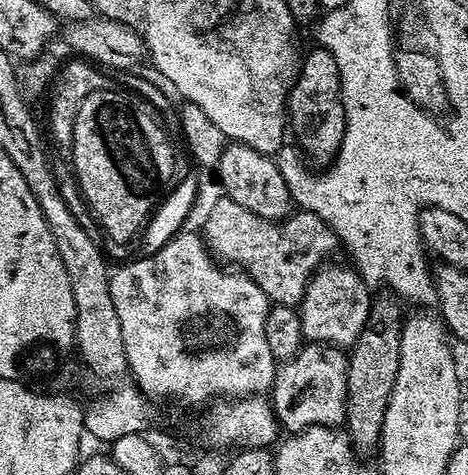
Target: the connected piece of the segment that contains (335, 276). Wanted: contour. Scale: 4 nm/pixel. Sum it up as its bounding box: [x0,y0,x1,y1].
[297,260,373,348]

